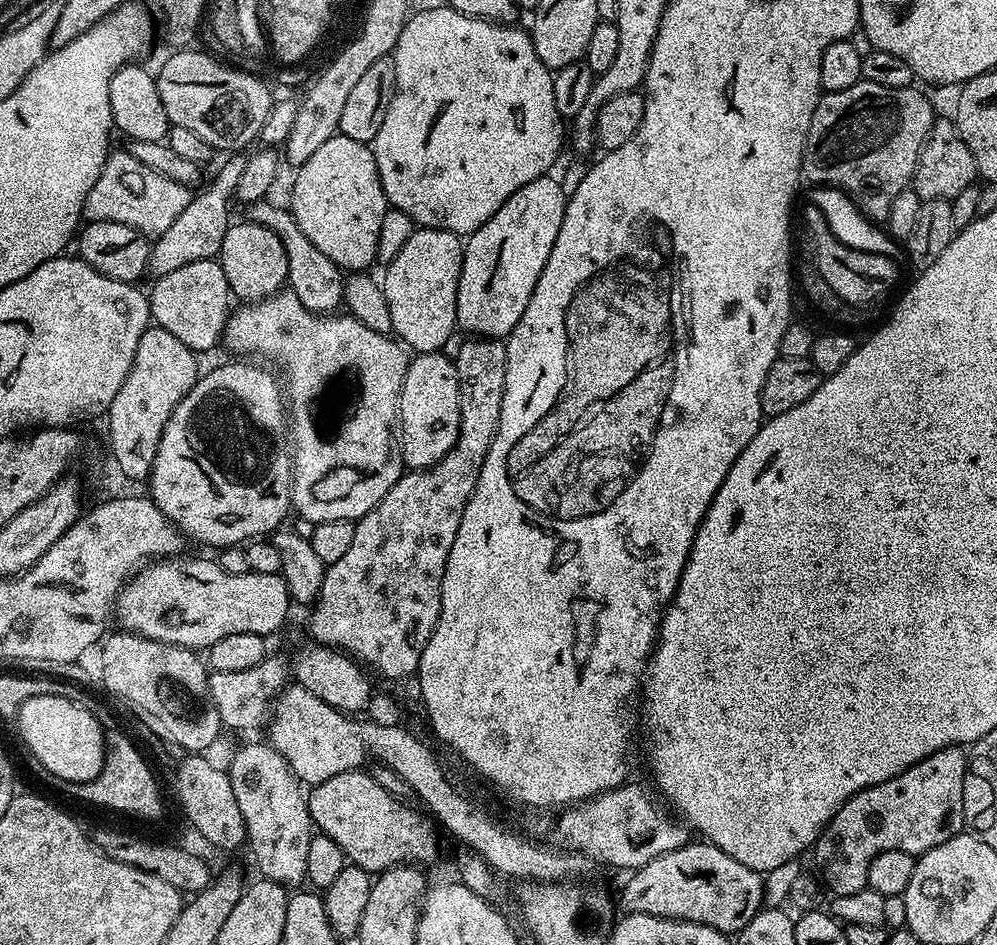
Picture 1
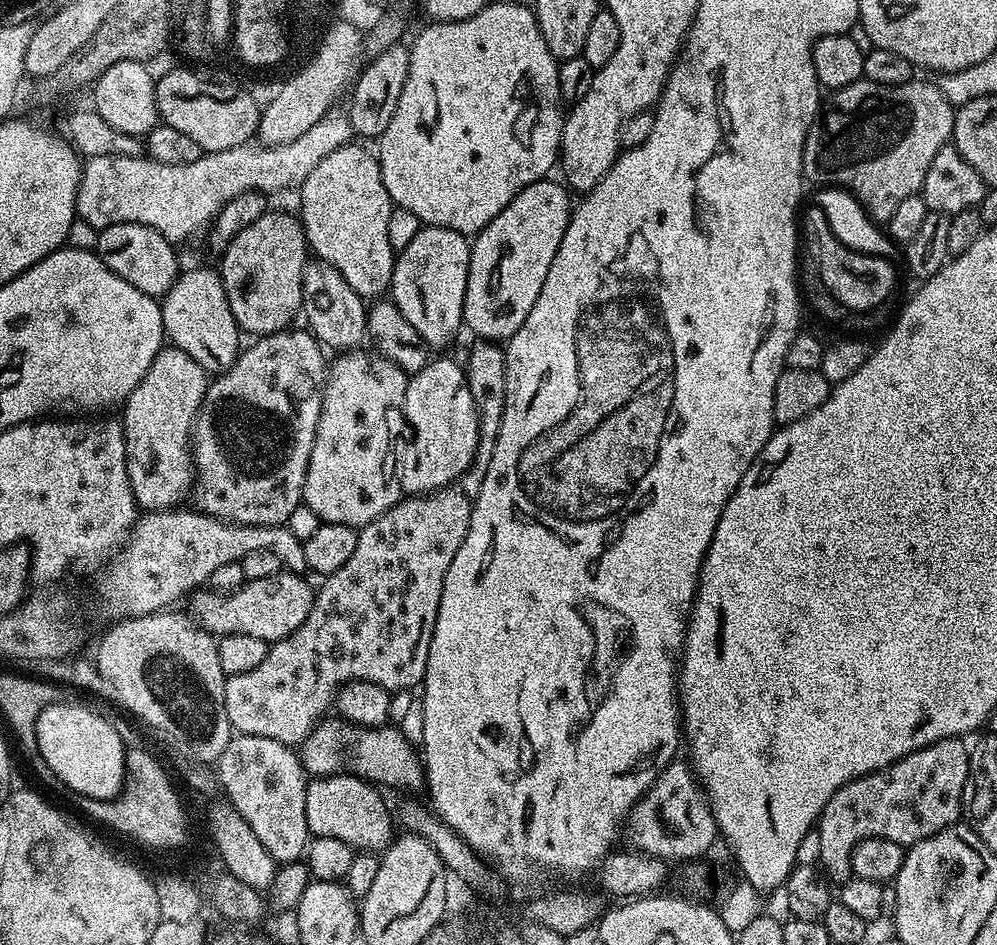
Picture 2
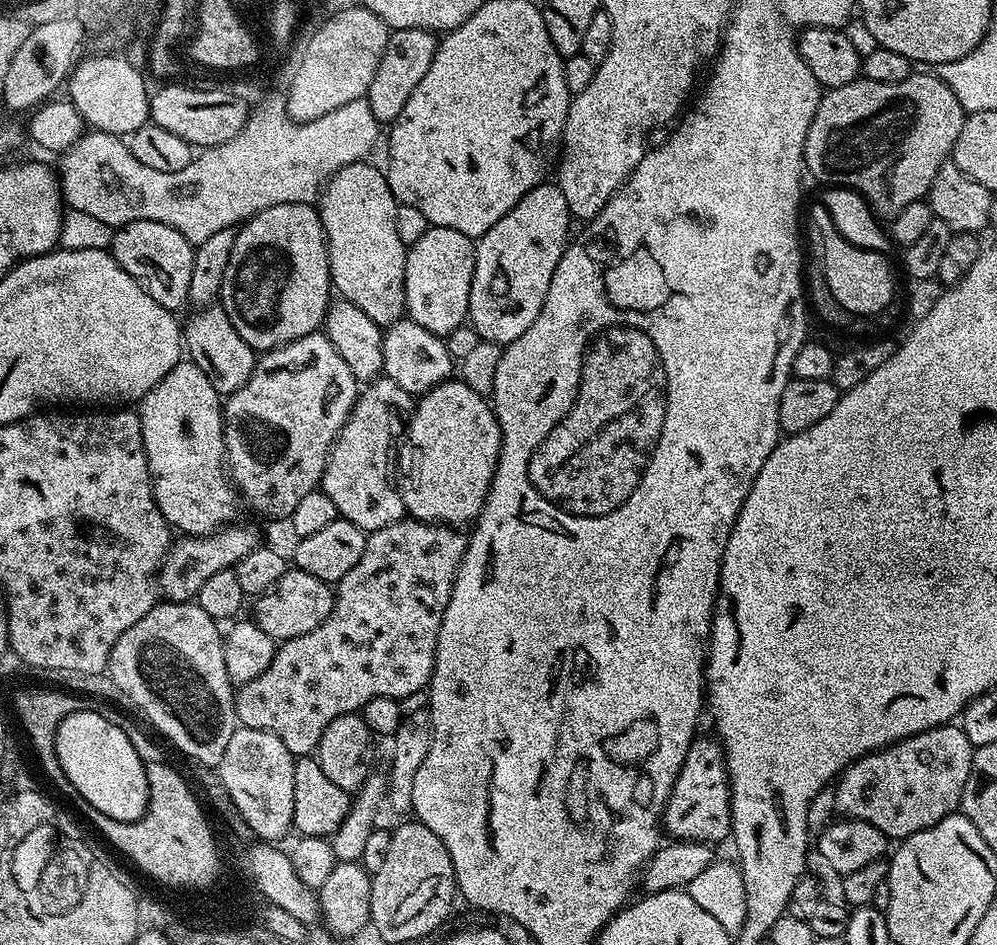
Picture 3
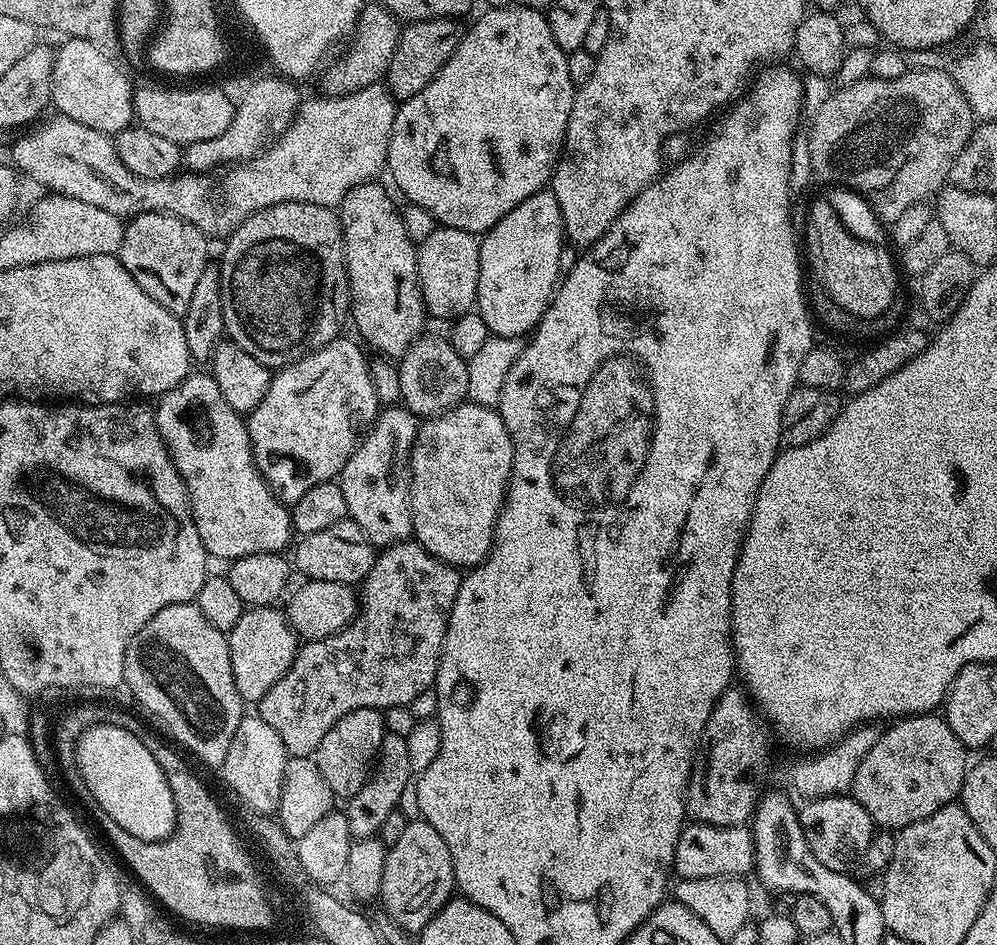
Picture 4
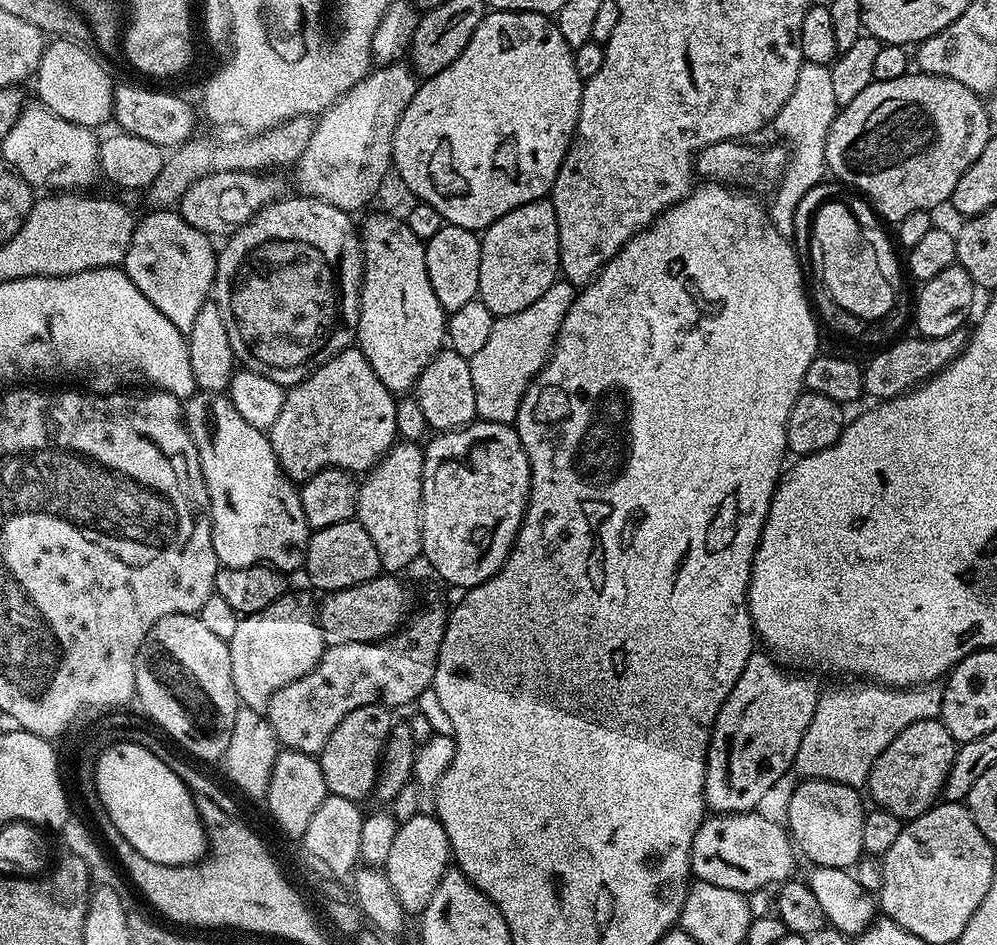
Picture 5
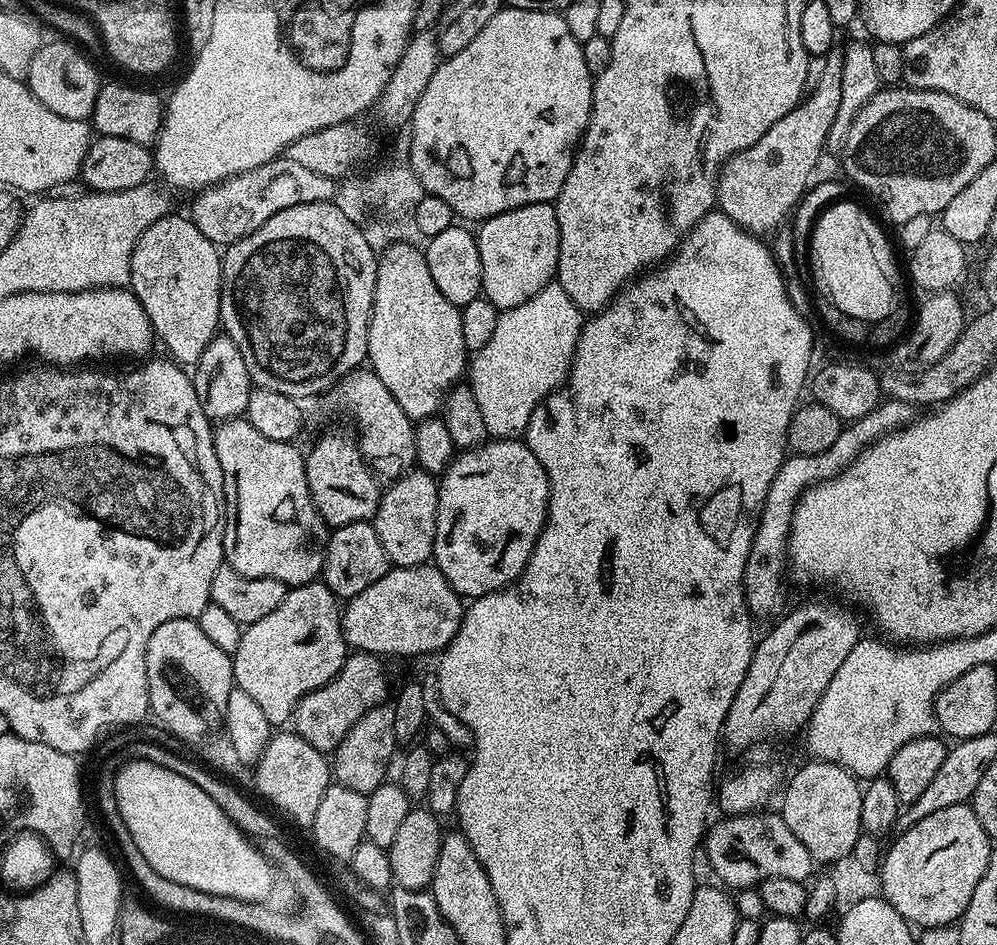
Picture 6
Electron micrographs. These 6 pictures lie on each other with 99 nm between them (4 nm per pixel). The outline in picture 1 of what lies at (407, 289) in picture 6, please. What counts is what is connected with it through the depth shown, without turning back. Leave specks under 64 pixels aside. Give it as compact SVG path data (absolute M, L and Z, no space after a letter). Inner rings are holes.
M342 135L330 137L304 164L295 169L296 181L292 184L292 204L290 211L292 217L298 222L298 230L330 258L342 270L349 273L362 272L371 269L371 264L377 263L378 230L382 226L382 214L390 207L386 194L382 190L382 182L378 174L376 159L371 147L362 142L354 142L354 138Z

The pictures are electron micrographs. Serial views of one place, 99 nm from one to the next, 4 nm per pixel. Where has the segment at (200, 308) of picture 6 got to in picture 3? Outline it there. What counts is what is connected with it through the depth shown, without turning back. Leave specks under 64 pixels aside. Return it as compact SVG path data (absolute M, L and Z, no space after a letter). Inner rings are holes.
M139 220L115 229L110 240L110 251L118 266L130 274L158 302L158 306L169 310L185 307L188 304L190 290L190 270L194 270L194 245L186 242L174 226L162 222Z

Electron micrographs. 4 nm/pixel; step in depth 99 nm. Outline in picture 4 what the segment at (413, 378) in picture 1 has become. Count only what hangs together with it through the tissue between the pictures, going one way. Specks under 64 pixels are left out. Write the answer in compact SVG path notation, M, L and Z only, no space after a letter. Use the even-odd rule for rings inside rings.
M465 402L446 410L440 416L425 419L419 425L416 433L416 445L412 448L410 457L410 472L412 468L412 480L407 481L408 501L412 511L412 536L416 543L423 546L427 552L434 554L444 564L451 564L457 570L471 570L480 564L488 556L492 549L492 539L496 533L496 520L500 516L500 509L504 506L504 496L508 493L508 479L512 477L512 463L514 462L514 450L512 439L502 422L499 411L496 408L487 408L481 404Z

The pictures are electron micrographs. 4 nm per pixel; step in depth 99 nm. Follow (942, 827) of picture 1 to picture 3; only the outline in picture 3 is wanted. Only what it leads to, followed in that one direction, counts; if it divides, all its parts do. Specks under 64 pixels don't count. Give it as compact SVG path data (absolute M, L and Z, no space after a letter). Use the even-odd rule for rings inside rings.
M956 722L919 732L879 748L876 752L858 758L840 773L834 784L836 812L849 820L870 822L870 826L882 830L884 836L896 842L910 834L918 834L918 830L926 830L942 822L942 818L953 815L959 809L966 778L970 778L973 751L974 745L970 738L966 738L963 727Z

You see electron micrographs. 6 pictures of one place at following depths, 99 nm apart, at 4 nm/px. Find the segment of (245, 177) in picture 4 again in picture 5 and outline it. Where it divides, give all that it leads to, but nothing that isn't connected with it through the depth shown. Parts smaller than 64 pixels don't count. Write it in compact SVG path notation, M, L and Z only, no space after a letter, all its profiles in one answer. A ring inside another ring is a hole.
M407 63L373 67L358 86L354 86L331 108L320 113L306 150L295 160L295 191L301 196L317 196L338 210L356 214L376 196L380 183L393 171L394 130L410 106L418 87L418 77ZM31 106L25 107L21 111L18 122L14 122L14 126L10 130L6 141L6 147L8 147L8 152L12 155L10 157L10 167L21 176L28 184L32 186L33 189L39 190L39 188L48 188L44 190L88 190L95 180L99 181L101 179L100 174L100 140L98 139L97 133L93 129L87 128L86 126L78 126L74 122L66 122L66 118L58 118L58 114L54 114L49 108L43 106L35 106L36 108L31 108Z

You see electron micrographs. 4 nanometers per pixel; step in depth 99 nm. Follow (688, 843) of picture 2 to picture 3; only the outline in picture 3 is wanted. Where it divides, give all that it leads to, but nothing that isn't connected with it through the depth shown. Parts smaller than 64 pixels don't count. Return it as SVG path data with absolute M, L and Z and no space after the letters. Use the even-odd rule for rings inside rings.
M703 736L693 740L690 750L686 750L682 770L664 807L662 828L667 835L669 832L672 840L693 840L699 844L719 846L732 834L732 791L719 739Z

